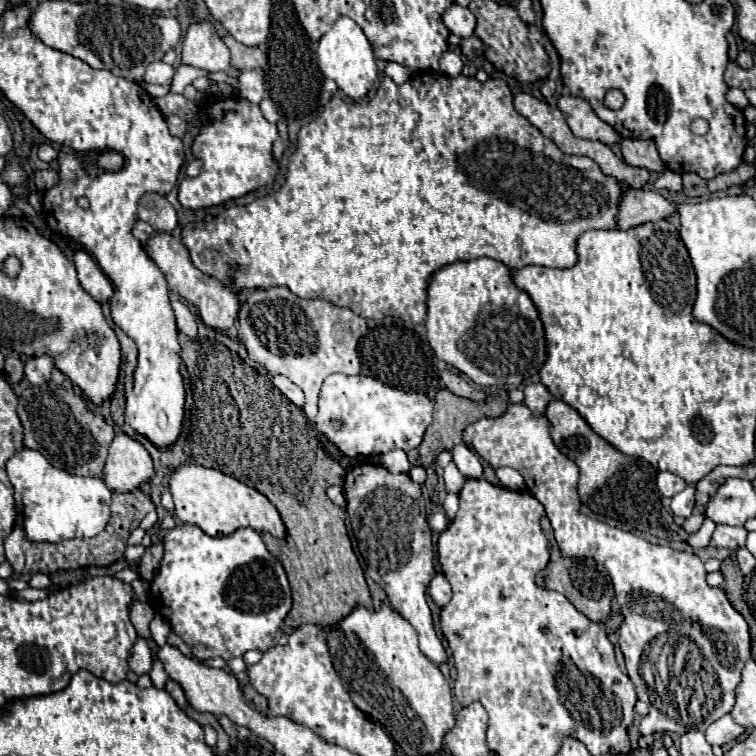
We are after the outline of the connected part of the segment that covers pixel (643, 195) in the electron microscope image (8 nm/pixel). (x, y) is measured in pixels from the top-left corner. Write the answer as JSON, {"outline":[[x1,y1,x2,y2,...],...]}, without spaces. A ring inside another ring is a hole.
{"outline":[[623,188,623,196,617,208,617,228,629,230,645,222,657,222,667,218,675,208,653,190]]}

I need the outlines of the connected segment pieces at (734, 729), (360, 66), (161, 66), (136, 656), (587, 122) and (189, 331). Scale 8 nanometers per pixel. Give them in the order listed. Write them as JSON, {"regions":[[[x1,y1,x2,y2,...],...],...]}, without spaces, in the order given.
{"regions":[[[729,714,721,716,719,720,715,720,711,726,709,726,709,732,705,732,707,736,707,742,711,746,723,746,723,744,729,744,733,740,737,740,739,736,747,734,749,730,745,730,741,724,737,724]],[[341,16,333,24,333,28,319,40,317,62,319,62,323,76,335,80,339,90,343,90,353,100,361,100,377,78,377,64,375,64,371,44,361,32,361,28,349,16]],[[153,62,149,64,145,76,143,76,143,82,149,82,149,84,169,84,173,80,173,74,175,74,175,68,165,64,165,62]],[[137,638,133,648,131,648,131,656,129,656,129,668,137,674,137,676,143,676,143,674,149,674,153,666,153,652,149,648,149,642,145,638]],[[561,96,557,102,559,110,563,112,567,126,571,128,571,132,577,138,587,138,587,140,599,140,607,146,617,144,621,140,621,136,609,126,605,124,593,110,591,106,583,100,583,98,575,98,575,96]],[[173,300,173,312,175,312,175,318,177,318,177,328,179,332,183,332,187,338,191,340,199,340,199,328,197,328,197,320,195,316,189,312,189,308,179,302,179,300]]]}

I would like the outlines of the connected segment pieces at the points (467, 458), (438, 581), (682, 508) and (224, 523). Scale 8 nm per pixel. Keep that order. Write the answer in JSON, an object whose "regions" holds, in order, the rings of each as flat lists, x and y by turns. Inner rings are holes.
{"regions":[[[457,444,453,450,453,462,457,464,457,468,467,476,467,478,479,478,483,474,483,466,481,466,481,458,479,454,467,446,467,444]],[[437,574,429,584,429,594,437,606,445,606,451,600,451,584,443,574]],[[689,484,685,490,673,496,671,510,679,518,689,518,689,512,693,512,693,504,697,504,697,500,693,500,693,484]],[[179,466,171,472,169,492,175,502,175,516,185,524,199,526,213,538,223,538,239,528,253,528,257,532,269,532,273,538,285,538,285,524,277,508,255,488,203,466]]]}

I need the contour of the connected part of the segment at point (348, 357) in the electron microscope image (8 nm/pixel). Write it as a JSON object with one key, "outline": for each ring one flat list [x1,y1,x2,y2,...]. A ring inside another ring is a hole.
{"outline":[[287,288,255,290,239,310,239,342,247,348,249,358,261,364,269,376,283,374,305,392,303,412,309,420,315,420,319,390,329,374,360,374,357,344,367,332,366,321,349,308,333,306,327,300,303,300]]}

